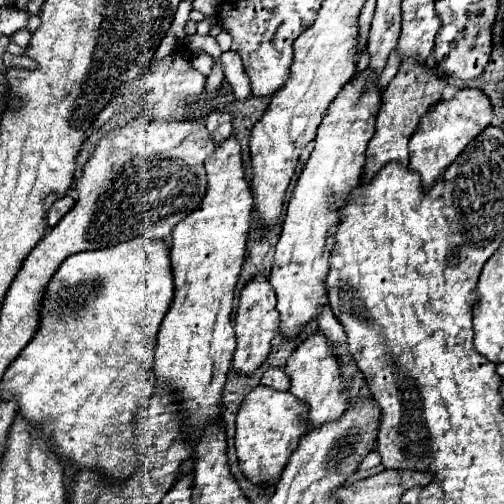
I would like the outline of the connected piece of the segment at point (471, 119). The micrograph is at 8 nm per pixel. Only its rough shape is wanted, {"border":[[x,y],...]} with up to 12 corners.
{"border":[[462,88],[420,120],[408,168],[424,190],[492,120],[482,90]]}

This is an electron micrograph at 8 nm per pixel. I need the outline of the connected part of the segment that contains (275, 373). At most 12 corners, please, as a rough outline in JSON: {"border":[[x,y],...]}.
{"border":[[268,368],[260,380],[274,390],[288,390],[282,368]]}

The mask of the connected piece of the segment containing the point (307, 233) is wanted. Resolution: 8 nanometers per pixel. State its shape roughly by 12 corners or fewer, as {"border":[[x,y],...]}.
{"border":[[380,92],[332,100],[288,202],[270,274],[280,332],[328,300],[340,208],[360,182]]}

